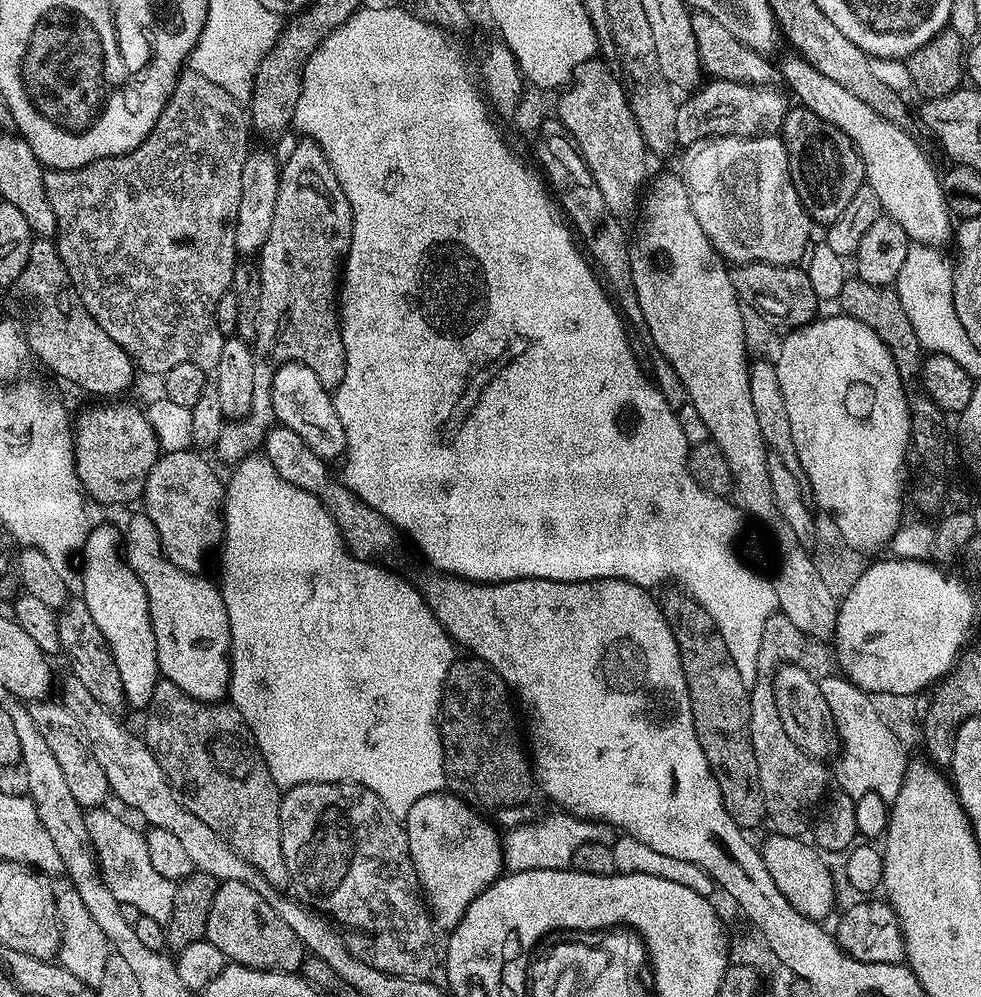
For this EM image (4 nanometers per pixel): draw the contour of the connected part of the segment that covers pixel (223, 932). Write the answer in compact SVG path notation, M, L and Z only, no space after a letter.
M226 880L220 883L214 894L214 902L210 906L210 918L206 922L204 934L210 943L218 946L218 950L222 950L225 961L241 964L247 968L263 972L299 973L300 967L304 964L306 949L304 943L298 938L298 934L294 934L294 930L290 930L290 926L286 926L286 922L282 922L282 918L278 918L278 914L274 914L274 910L270 910L266 898L262 898L262 894L250 890L250 886L246 886L242 882Z

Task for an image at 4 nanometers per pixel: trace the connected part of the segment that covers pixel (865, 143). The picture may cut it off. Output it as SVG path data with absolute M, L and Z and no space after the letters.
M799 54L791 55L778 68L783 83L788 83L787 91L800 99L797 100L799 107L808 108L818 114L818 118L838 126L838 130L856 145L864 163L865 181L874 194L878 194L883 215L898 222L898 226L906 230L909 241L933 246L944 246L947 240L949 243L954 236L954 220L940 189L940 176L932 169L927 154L916 145L915 138L903 132L905 129L901 125L884 120L882 114L874 114L862 98L838 86L838 82L826 78L826 74L818 74L818 70Z

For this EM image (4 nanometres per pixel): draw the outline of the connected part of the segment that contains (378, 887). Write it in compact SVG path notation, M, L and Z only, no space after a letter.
M306 782L281 795L280 825L282 858L286 858L286 870L295 899L343 929L342 935L350 954L374 966L374 970L414 980L431 977L432 967L438 964L432 917L412 865L404 825L386 810L382 798L361 784Z

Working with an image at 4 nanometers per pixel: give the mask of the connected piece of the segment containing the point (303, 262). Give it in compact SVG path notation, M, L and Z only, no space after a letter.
M304 138L296 145L294 154L280 164L280 189L278 202L274 202L274 222L270 225L270 238L258 253L260 285L262 286L262 319L260 331L254 341L256 365L254 366L254 395L248 414L241 420L228 420L218 434L214 455L227 466L247 460L252 452L263 445L266 434L277 423L272 409L272 374L282 364L298 363L310 366L318 374L318 382L329 390L340 387L346 374L346 354L340 337L338 315L338 281L342 265L352 246L352 211L346 194L341 190L334 170L328 165L326 154L319 143Z

